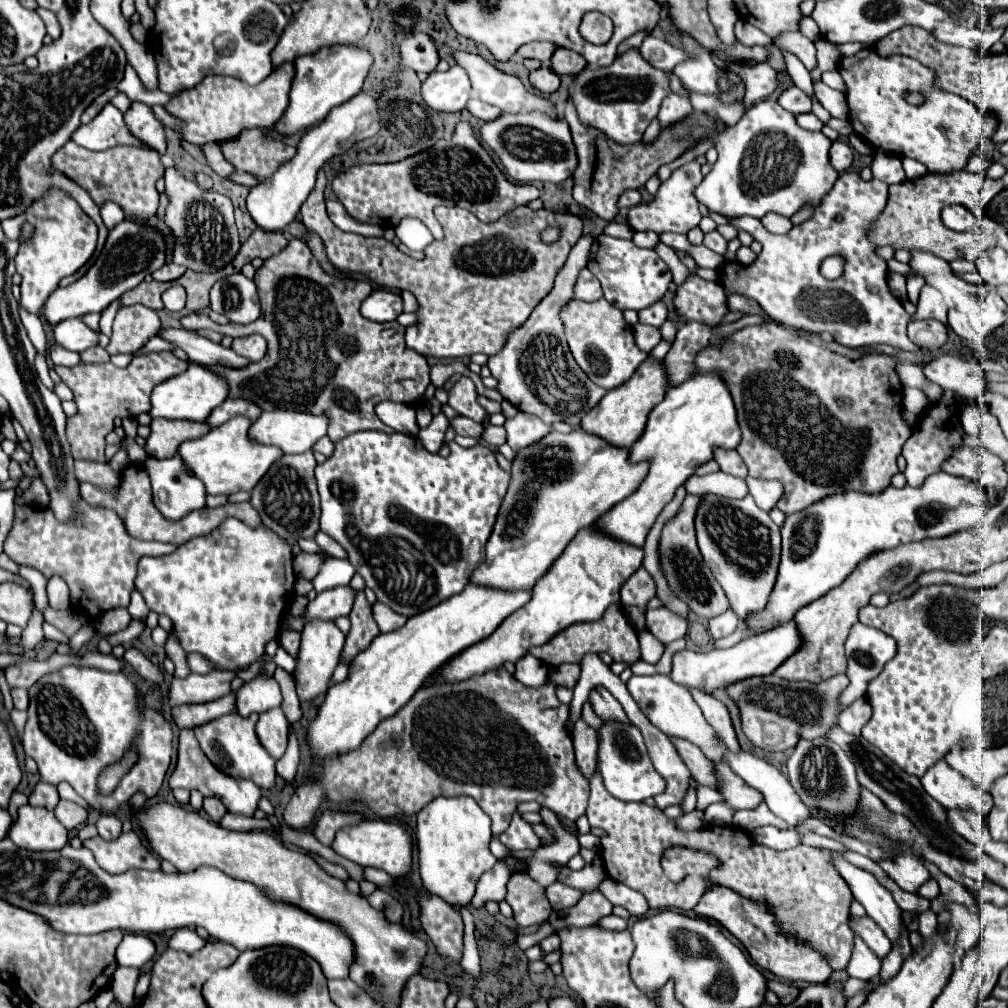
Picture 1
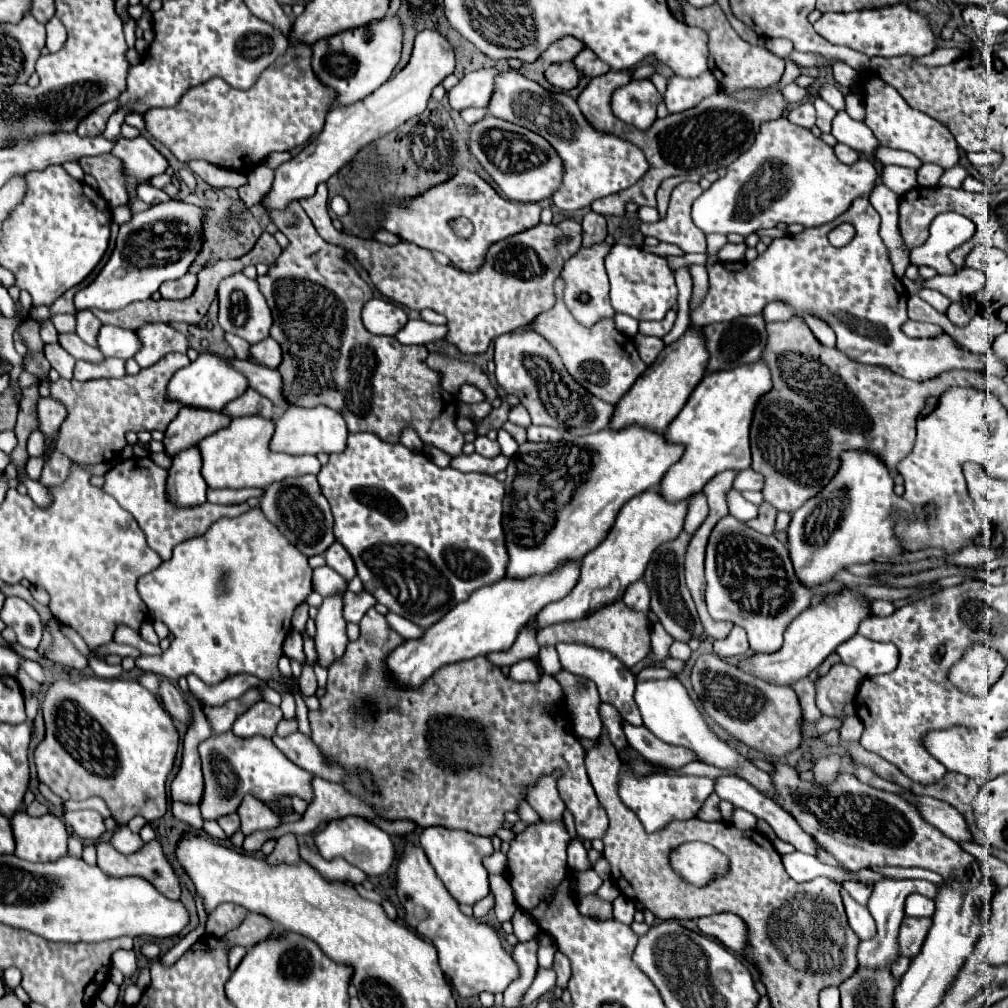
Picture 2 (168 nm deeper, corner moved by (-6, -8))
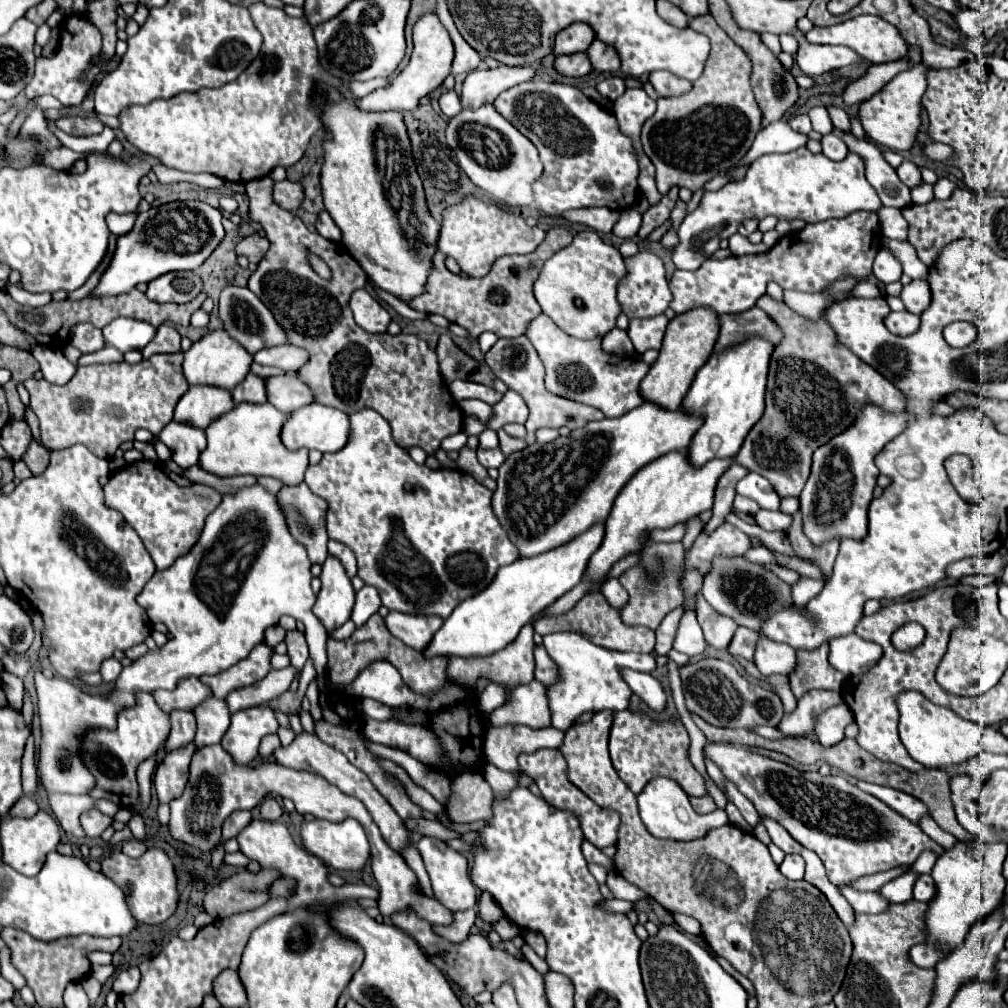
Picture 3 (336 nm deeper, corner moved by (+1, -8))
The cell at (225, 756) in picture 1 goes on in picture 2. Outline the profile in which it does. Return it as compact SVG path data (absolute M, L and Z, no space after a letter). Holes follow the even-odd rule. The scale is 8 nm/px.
M231 730L223 734L211 734L205 742L201 742L199 754L205 774L205 792L199 804L203 820L217 820L219 816L235 812L245 794L253 794L263 802L275 802L283 796L301 796L311 802L311 774L285 758L273 740L265 736L239 738Z

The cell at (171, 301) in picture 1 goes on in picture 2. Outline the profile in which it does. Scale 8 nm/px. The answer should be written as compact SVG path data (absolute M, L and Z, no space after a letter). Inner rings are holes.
M225 333L224 338L228 344L232 346L234 354L237 358L241 358L242 360L251 358L249 351L250 344L248 342L232 333Z

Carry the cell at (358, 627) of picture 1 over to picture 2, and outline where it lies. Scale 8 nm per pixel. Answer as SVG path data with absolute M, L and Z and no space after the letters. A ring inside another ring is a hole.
M373 608L363 616L359 626L361 636L355 642L349 642L345 656L329 668L327 694L319 698L321 708L317 712L309 712L313 730L311 738L321 748L321 754L329 764L345 768L347 776L341 786L349 794L369 804L385 822L411 820L419 828L461 828L491 838L503 828L505 812L517 810L519 802L527 798L527 790L533 788L539 778L561 770L557 790L575 818L577 836L581 840L603 838L609 820L589 782L585 770L585 750L573 736L569 720L565 720L565 690L557 684L557 680L553 680L553 676L543 674L543 680L537 684L521 684L505 676L501 668L493 666L485 656L477 656L441 666L417 690L397 688L389 682L383 660L403 642L403 638L393 632L385 616L377 614ZM357 704L373 704L377 718L363 722L353 714L353 706ZM363 772L371 774L375 792L369 792L363 786Z

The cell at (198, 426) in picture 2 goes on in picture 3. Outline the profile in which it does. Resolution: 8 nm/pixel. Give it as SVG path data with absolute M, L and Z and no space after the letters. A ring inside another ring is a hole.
M190 388L178 402L174 420L206 428L214 418L234 408L232 392L226 388Z

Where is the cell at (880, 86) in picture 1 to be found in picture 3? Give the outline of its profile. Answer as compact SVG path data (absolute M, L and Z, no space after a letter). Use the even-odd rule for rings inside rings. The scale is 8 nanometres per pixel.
M920 62L918 66L900 72L890 80L878 94L874 94L870 100L862 102L860 106L860 122L866 130L866 134L892 150L904 152L910 150L910 146L916 140L918 126L920 126L920 98L926 90L926 72L930 70L928 64Z

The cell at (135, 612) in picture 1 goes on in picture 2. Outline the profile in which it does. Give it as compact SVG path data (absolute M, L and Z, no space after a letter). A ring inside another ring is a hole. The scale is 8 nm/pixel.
M150 619L145 620L139 630L141 637L154 645L159 645L160 639L154 631L153 622Z

